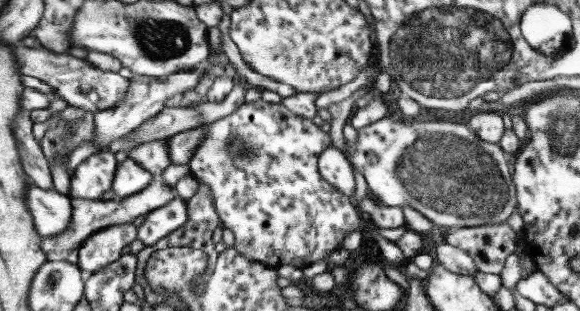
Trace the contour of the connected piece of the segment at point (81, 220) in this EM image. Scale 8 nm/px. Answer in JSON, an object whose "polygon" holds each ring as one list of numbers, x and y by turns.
{"polygon":[[160,176,154,177,152,182,145,187,143,191,134,193,133,195,119,198,117,200,85,200,85,199,71,199,71,205,73,206,72,220,65,231,62,231,59,235,54,237,42,237,42,250,47,253,50,251,61,251,62,249,74,250,95,232,99,232,100,229,110,228,114,225,121,225,131,223,137,217,141,215,147,215,150,211,157,209,169,203,171,200,179,197,173,187,169,187,164,184]]}

